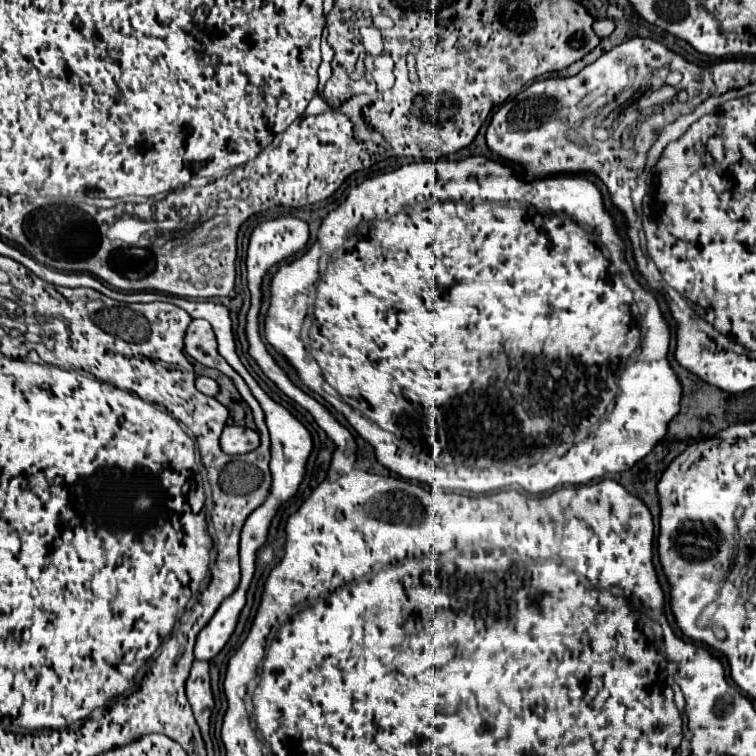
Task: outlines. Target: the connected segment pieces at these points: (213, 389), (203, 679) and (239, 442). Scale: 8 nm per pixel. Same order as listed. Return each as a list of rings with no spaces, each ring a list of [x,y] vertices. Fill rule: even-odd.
[[[198,376],[196,378],[196,388],[206,394],[206,396],[216,396],[218,394],[218,384],[212,380],[212,378],[206,378],[206,376]]]
[[[196,660],[192,664],[190,676],[186,680],[186,698],[192,706],[192,712],[194,712],[198,726],[200,726],[202,738],[204,738],[204,742],[208,742],[210,740],[208,722],[210,722],[212,708],[214,708],[214,698],[212,698],[212,690],[210,690],[210,676],[208,676],[208,662]]]
[[[226,426],[220,436],[220,448],[230,456],[248,454],[258,446],[258,442],[260,442],[258,432],[240,426]]]

